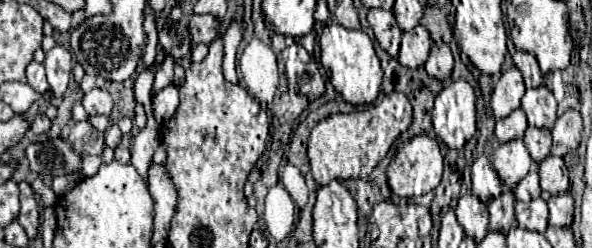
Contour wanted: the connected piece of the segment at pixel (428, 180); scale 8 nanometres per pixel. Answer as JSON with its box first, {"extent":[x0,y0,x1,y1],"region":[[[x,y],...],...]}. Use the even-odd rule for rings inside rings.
{"extent":[388,135,442,197],"region":[[[418,135],[410,141],[406,141],[394,155],[394,159],[388,165],[388,185],[394,195],[398,197],[418,197],[438,187],[442,177],[442,151],[438,141],[430,139],[428,135]]]}

